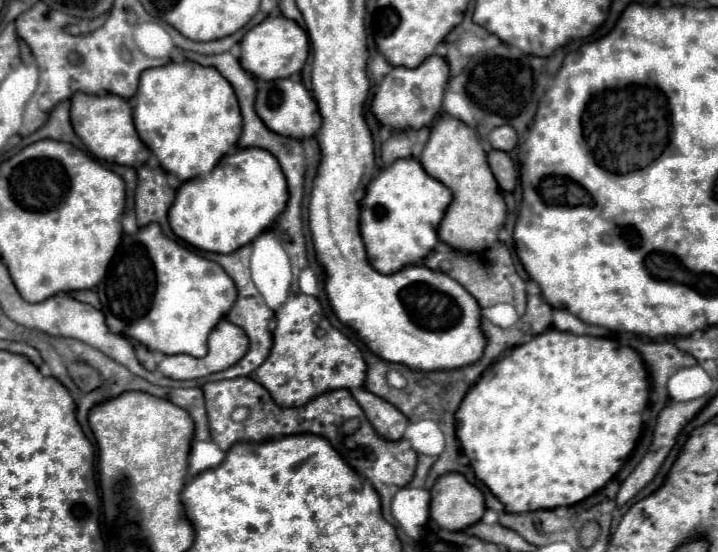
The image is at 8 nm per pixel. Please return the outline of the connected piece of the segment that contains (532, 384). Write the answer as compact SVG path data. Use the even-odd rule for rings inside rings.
M547 329L489 365L455 413L457 437L475 477L505 505L505 513L569 507L605 487L628 460L641 433L647 397L647 371L635 349L605 337Z

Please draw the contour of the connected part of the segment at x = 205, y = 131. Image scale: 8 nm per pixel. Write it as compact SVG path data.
M191 61L167 63L163 67L143 71L133 99L133 119L141 141L145 141L149 151L159 159L161 167L181 181L209 173L209 169L213 169L213 165L217 165L217 161L237 145L241 135L241 113L229 81L217 69L201 67Z

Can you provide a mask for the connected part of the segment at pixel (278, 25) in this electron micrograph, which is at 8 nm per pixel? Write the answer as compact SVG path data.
M279 15L279 17L267 17L263 23L255 25L251 31L245 33L241 41L241 67L251 73L255 79L263 81L275 81L281 77L291 77L301 71L309 55L309 41L307 33L291 19Z

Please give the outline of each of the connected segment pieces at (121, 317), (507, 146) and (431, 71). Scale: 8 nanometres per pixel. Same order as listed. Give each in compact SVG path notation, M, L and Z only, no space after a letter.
M157 223L145 225L135 235L125 235L121 239L119 249L109 265L107 277L103 279L99 289L103 297L105 323L109 325L111 333L135 339L151 351L165 355L185 353L191 357L205 357L209 333L229 313L233 301L237 299L237 289L231 277L221 269L221 265L197 255L177 241L167 239Z
M501 125L501 127L493 129L487 139L489 139L491 147L499 149L499 151L513 151L517 145L517 133L509 125Z
M431 55L427 57L419 67L407 69L407 67L393 67L389 75L381 81L373 101L371 101L371 113L375 115L379 125L389 125L395 131L405 129L421 129L425 125L431 125L437 113L441 111L443 93L449 81L449 67L445 59Z

